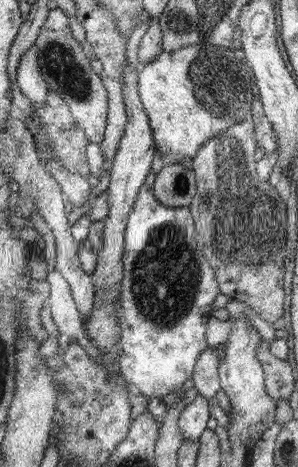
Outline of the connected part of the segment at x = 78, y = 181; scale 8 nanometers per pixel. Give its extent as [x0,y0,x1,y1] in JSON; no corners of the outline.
[46,157,92,208]

